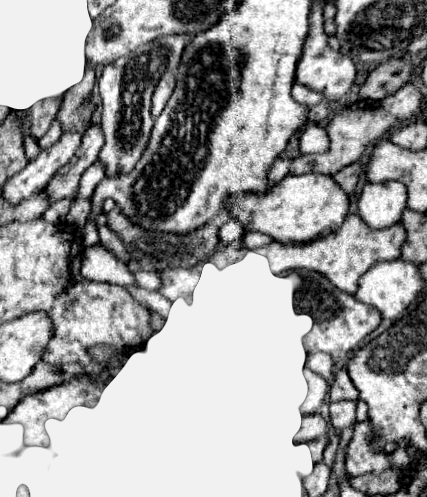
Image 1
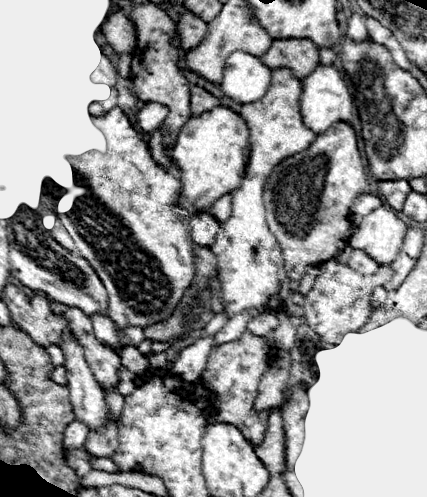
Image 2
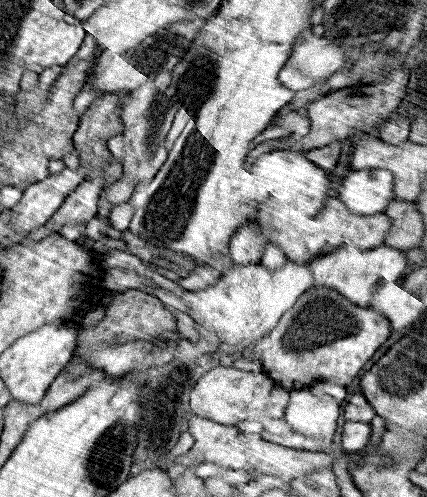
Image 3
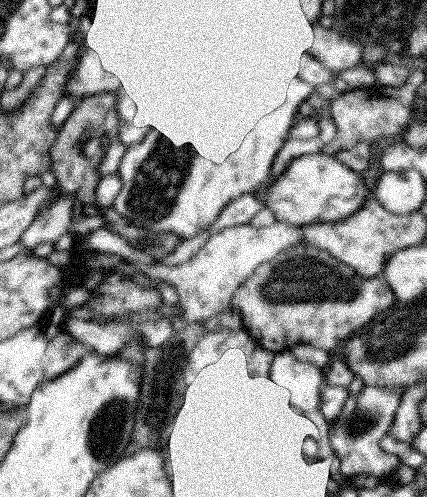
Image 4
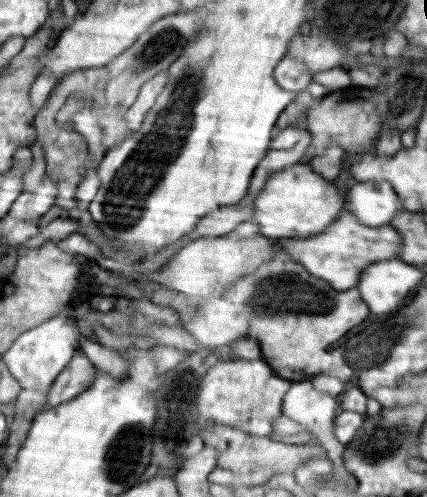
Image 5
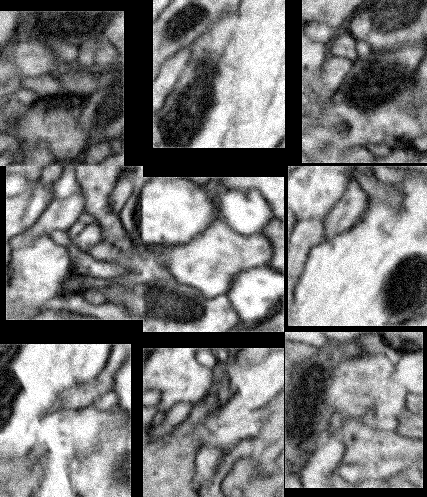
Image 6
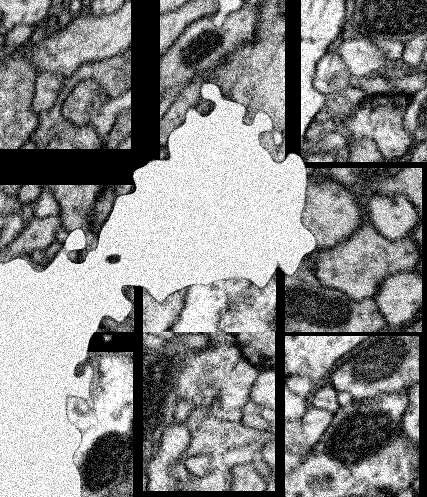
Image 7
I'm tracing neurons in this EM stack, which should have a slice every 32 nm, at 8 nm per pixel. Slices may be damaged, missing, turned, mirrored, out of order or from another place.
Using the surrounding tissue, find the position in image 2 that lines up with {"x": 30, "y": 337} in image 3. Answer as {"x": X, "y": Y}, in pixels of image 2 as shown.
{"x": 204, "y": 458}

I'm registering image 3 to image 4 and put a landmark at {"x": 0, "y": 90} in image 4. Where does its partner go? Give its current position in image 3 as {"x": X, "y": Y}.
{"x": 15, "y": 86}

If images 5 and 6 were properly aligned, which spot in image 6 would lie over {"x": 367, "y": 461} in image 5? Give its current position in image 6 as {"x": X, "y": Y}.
{"x": 358, "y": 106}

